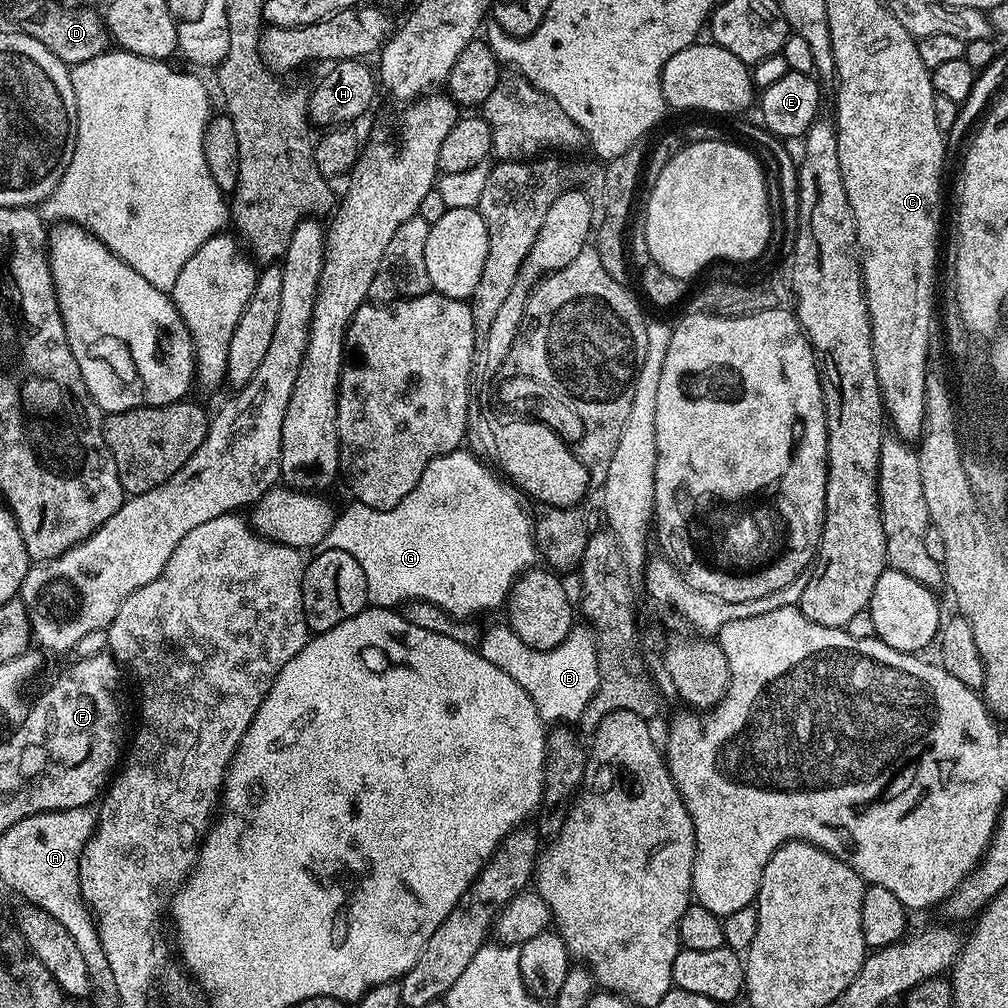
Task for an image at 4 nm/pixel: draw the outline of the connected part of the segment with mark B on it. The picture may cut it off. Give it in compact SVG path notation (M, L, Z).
M500 622L493 628L483 629L478 640L478 650L486 662L510 674L510 678L514 678L514 682L518 682L518 686L530 694L545 725L572 726L579 721L600 685L596 633L591 627L583 627L573 627L572 633L550 650L534 650L526 646L526 642L522 642L522 638L518 638L518 634L514 634L507 623Z

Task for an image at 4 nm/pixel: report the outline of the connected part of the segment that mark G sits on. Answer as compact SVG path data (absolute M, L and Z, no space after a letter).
M468 450L434 458L426 470L422 470L418 486L414 486L398 506L380 512L352 502L341 516L339 513L333 519L319 547L337 548L353 556L358 566L362 566L362 574L366 574L368 604L377 608L395 609L411 601L424 601L452 618L474 618L470 616L503 609L516 577L537 563L538 540L534 535L533 517L528 517L527 510L520 505L521 497L487 466L481 457Z

